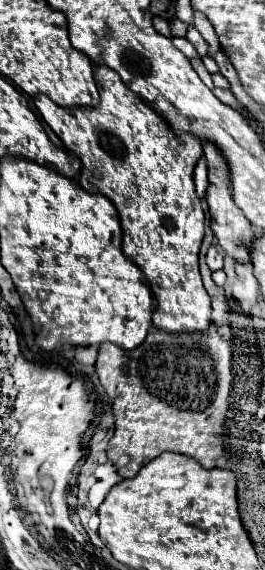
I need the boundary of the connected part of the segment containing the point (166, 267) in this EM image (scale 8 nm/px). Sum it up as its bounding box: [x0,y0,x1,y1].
[34,66,210,332]

